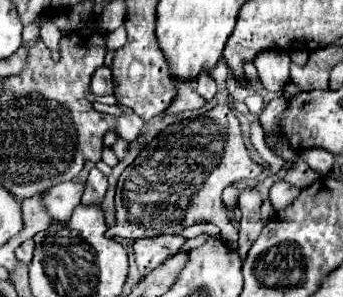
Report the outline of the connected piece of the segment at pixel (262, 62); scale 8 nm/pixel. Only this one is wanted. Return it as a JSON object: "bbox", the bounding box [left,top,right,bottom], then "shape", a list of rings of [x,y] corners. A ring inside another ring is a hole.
{"bbox":[255,51,291,91],"shape":[[[281,51],[259,53],[255,59],[255,67],[267,91],[283,91],[285,83],[289,81],[289,67],[291,67],[291,59],[287,53]]]}

